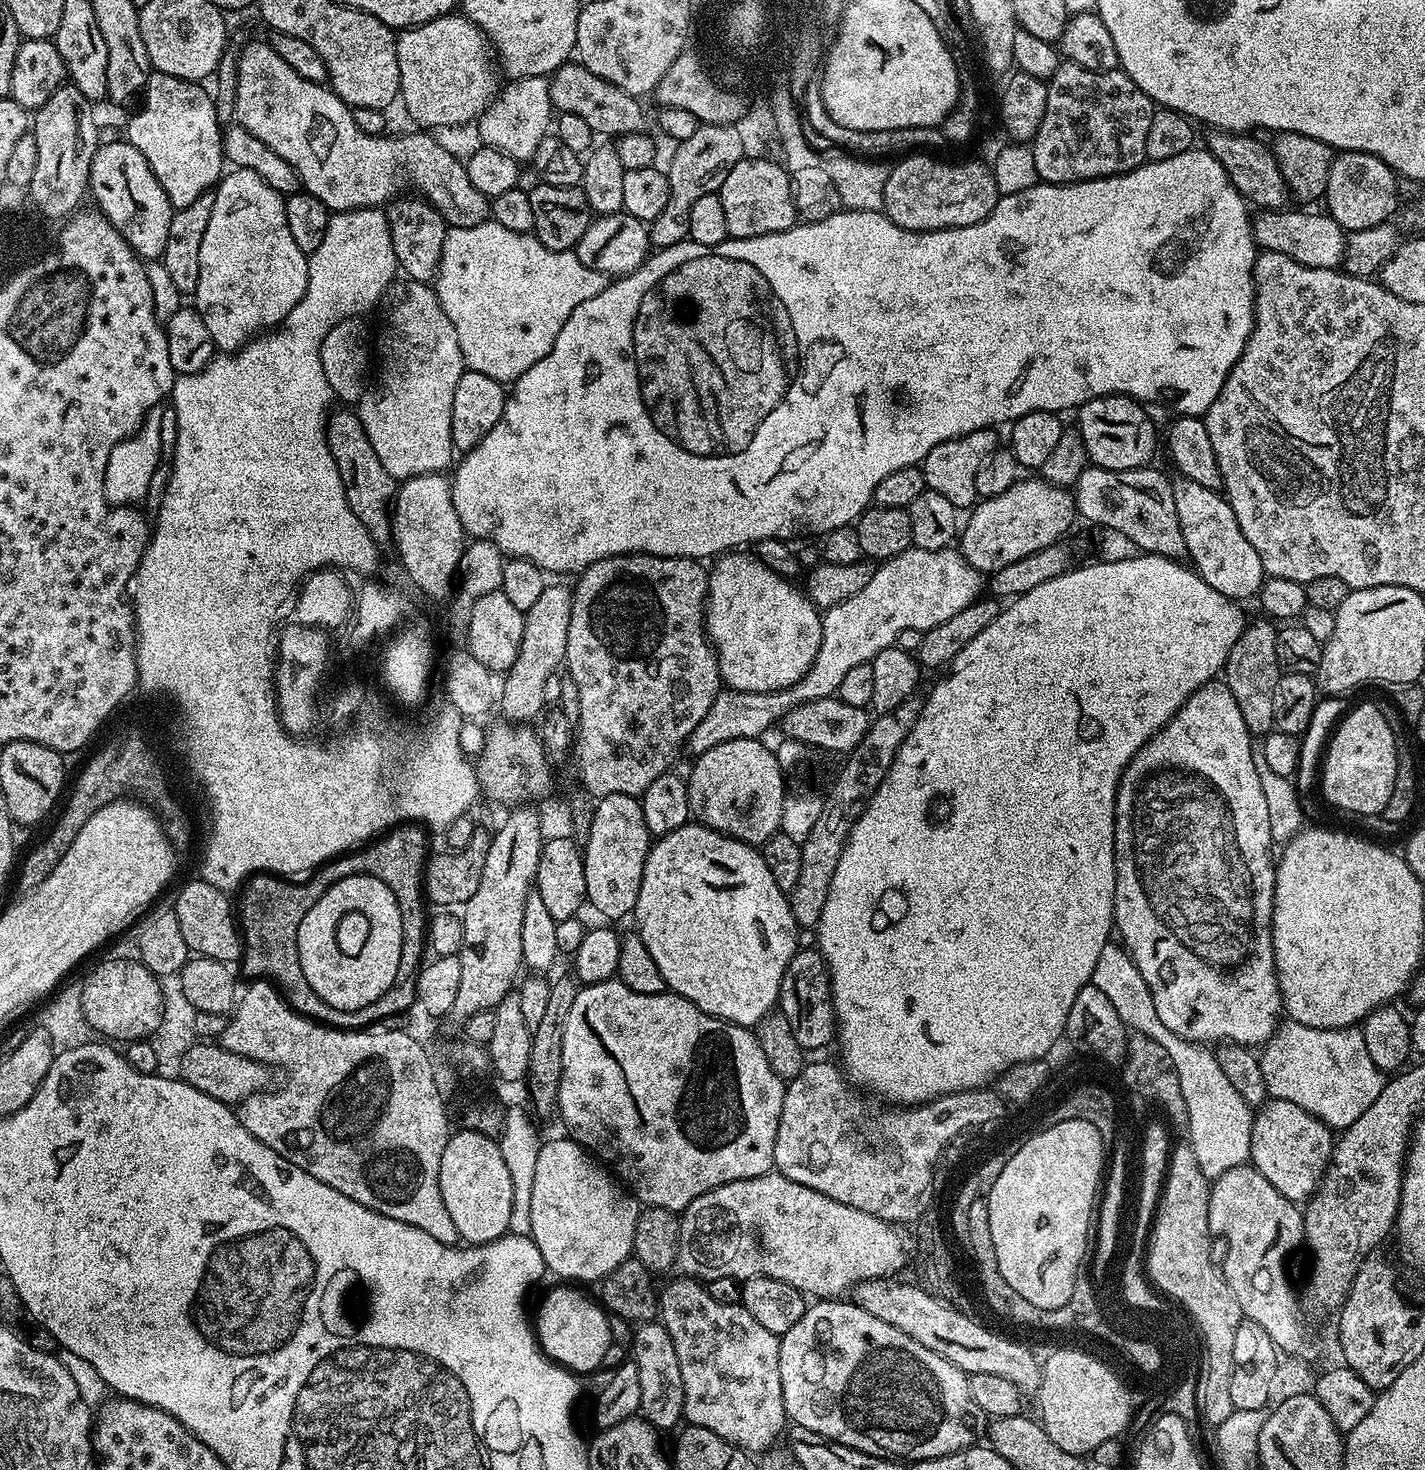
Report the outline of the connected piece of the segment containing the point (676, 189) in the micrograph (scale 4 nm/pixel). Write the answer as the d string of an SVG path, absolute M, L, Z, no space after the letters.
M701 124L694 134L683 137L677 144L680 145L666 167L669 201L662 206L662 214L648 224L648 243L656 250L682 244L688 239L690 210L694 202L706 194L719 193L722 182L726 182L726 174L734 170L738 161L745 159L741 135L731 124Z

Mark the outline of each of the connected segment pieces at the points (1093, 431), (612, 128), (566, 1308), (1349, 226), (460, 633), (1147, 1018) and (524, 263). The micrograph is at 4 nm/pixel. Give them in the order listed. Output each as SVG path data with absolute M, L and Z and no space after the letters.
M1099 396L1081 404L1075 413L1075 427L1086 446L1089 461L1106 470L1134 470L1151 465L1156 452L1156 428L1147 410L1141 401L1130 396Z
M563 64L558 71L552 73L550 81L549 92L553 109L557 113L578 114L578 118L583 118L597 137L619 138L630 135L631 132L645 131L644 112L640 109L641 101L626 94L626 90L598 78L598 74L590 74L590 70L586 70L584 64Z
M576 1286L552 1288L544 1296L540 1309L534 1316L534 1335L541 1352L549 1360L555 1360L562 1368L573 1374L592 1372L601 1367L606 1348L614 1341L612 1328L608 1325L610 1316L595 1299L583 1296Z
M1341 152L1333 155L1330 178L1322 197L1323 203L1328 203L1327 215L1333 216L1345 233L1389 223L1396 208L1396 180L1397 173L1374 154Z
M478 538L471 541L460 556L458 569L458 583L453 596L447 603L444 616L444 630L449 642L456 647L447 662L444 672L444 692L449 707L458 710L461 716L471 718L486 713L496 702L496 689L494 690L493 673L482 666L472 654L468 652L467 643L470 632L471 611L474 603L482 595L499 591L502 584L502 570L505 557L487 538Z
M1109 942L1102 946L1102 954L1098 954L1090 982L1098 986L1110 1002L1114 1002L1114 1010L1118 1010L1118 1018L1122 1018L1126 1029L1135 1024L1142 1034L1164 1046L1173 1059L1186 1102L1186 1142L1194 1150L1194 1158L1198 1158L1198 1167L1205 1178L1210 1182L1217 1180L1226 1174L1226 1170L1249 1163L1252 1158L1253 1109L1244 1101L1242 1094L1234 1090L1230 1078L1222 1074L1222 1066L1207 1047L1192 1044L1166 1030L1162 1018L1158 1018L1158 1010L1154 1010L1154 998L1146 986L1146 978L1142 978L1138 966L1119 943Z
M489 218L483 220L478 226L470 226L469 228L449 227L445 231L442 258L436 271L434 287L442 310L446 310L450 322L454 322L454 331L458 334L458 346L462 346L465 369L469 372L486 374L486 378L494 378L498 383L508 386L522 374L526 374L526 370L530 370L530 366L534 366L534 362L542 362L542 358L546 358L546 354L550 354L550 350L554 346L554 338L558 338L558 330L562 330L566 318L570 318L570 314L578 306L582 306L582 302L586 302L586 298L594 298L594 294L601 292L605 283L606 278L598 270L577 266L574 263L572 252L555 252L549 248L541 248L538 246L538 241L533 233L514 234L514 230L506 230L506 226L498 226L496 220Z

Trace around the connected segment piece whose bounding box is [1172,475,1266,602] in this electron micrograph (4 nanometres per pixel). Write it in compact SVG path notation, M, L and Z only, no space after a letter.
M1182 475L1172 480L1172 493L1191 567L1204 579L1206 586L1214 586L1218 594L1237 602L1245 602L1251 596L1253 599L1263 586L1266 573L1258 550L1254 550L1246 534L1242 534L1242 526L1238 526L1238 518L1234 518L1234 510L1227 499L1217 489L1190 482L1190 478Z

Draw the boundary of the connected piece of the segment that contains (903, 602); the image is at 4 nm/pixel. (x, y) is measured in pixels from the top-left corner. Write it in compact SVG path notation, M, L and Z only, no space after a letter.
M911 547L902 554L894 558L883 561L873 571L870 582L854 594L854 598L846 598L846 602L838 602L838 606L827 609L822 616L822 642L818 646L818 654L806 670L806 674L794 686L774 690L773 692L739 692L730 687L725 687L714 698L710 710L706 710L706 718L690 735L686 741L687 751L692 751L693 757L700 756L706 750L718 746L722 742L730 742L738 738L754 740L763 737L767 728L772 728L781 723L784 715L794 706L802 706L802 702L814 702L818 698L827 696L836 696L839 687L842 686L842 680L846 677L854 666L862 666L871 662L882 650L893 647L896 640L903 632L916 632L923 634L930 631L931 628L944 623L958 614L968 605L974 604L982 592L982 576L971 568L959 551L951 547L942 550L922 550L918 547Z

